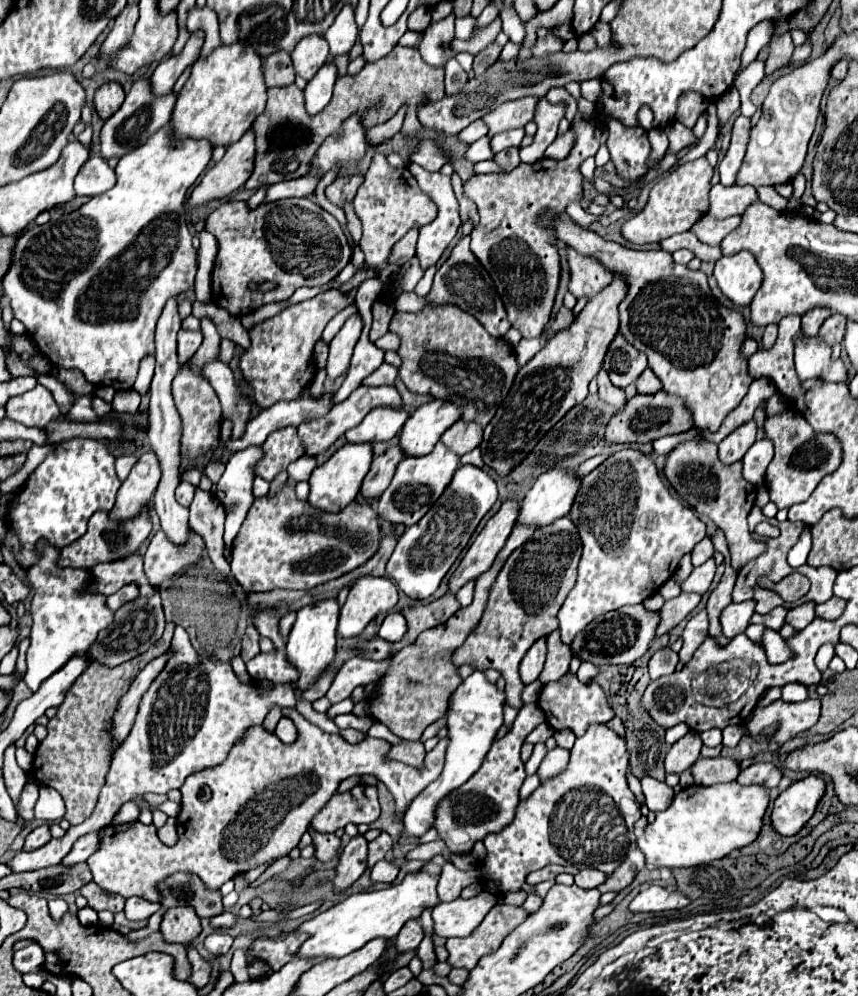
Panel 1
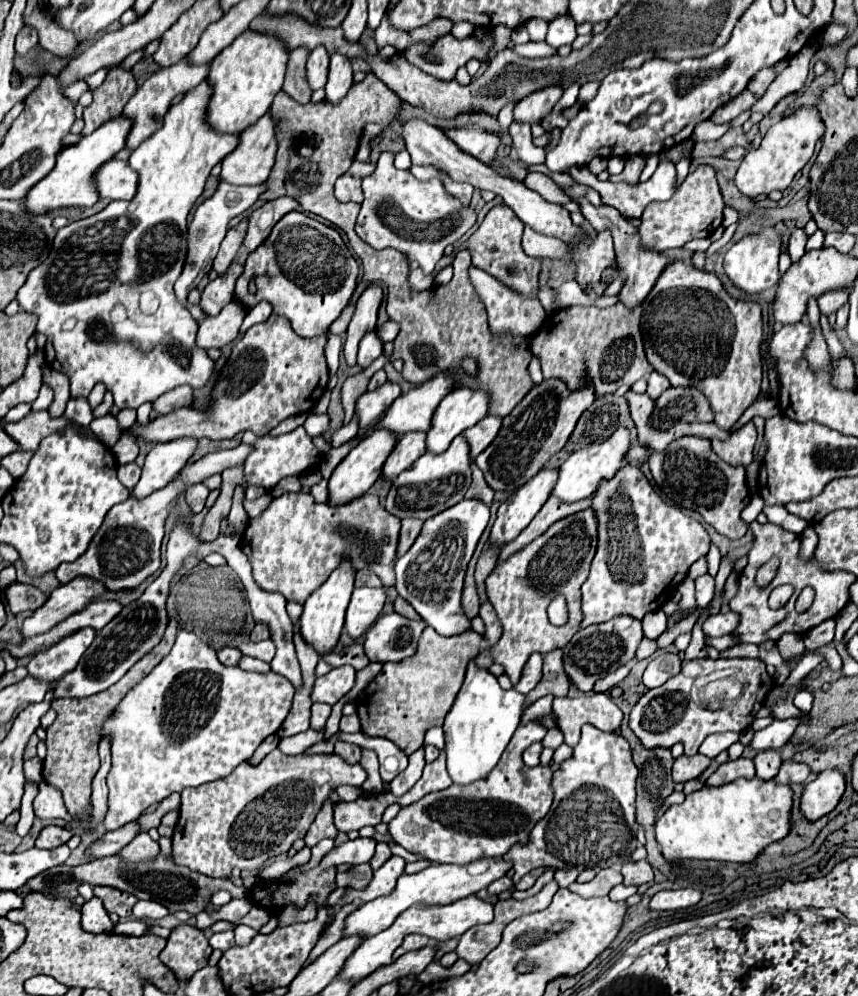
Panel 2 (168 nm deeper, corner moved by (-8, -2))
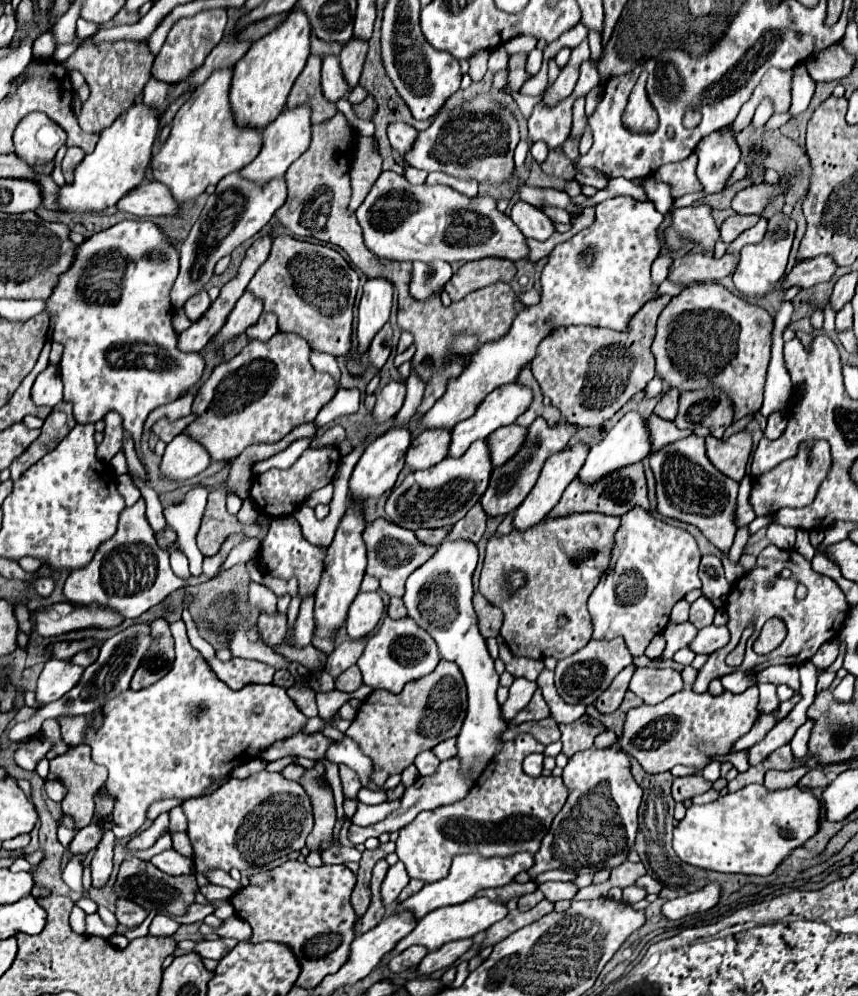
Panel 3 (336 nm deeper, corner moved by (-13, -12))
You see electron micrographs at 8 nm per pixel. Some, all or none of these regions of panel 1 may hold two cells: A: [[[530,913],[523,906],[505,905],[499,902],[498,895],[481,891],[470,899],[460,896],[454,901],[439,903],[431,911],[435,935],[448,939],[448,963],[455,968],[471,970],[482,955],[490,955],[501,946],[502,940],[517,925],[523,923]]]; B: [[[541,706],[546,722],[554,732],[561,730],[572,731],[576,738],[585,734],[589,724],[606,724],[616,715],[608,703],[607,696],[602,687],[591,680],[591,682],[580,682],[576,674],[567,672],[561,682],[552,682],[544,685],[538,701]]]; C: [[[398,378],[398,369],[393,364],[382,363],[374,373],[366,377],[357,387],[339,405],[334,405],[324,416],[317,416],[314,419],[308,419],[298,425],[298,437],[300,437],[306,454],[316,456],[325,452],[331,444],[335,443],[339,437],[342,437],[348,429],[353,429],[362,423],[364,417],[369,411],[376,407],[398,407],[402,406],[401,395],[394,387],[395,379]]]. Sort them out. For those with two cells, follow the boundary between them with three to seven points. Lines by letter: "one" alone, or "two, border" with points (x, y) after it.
A: two, border (498, 902), (468, 934), (451, 936), (448, 939)
B: one
C: two, border (362, 384), (369, 386), (393, 384)

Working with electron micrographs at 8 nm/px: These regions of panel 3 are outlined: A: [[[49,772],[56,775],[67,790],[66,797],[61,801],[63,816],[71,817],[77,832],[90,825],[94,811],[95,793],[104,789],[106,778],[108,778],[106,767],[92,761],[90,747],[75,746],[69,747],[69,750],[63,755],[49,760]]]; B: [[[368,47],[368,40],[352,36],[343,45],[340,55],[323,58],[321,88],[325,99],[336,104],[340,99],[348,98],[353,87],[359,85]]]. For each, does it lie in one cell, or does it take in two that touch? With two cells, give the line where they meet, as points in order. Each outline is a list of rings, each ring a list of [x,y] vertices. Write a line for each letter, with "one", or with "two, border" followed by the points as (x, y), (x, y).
A: one
B: two, border (339, 55), (338, 59), (343, 77), (352, 87)

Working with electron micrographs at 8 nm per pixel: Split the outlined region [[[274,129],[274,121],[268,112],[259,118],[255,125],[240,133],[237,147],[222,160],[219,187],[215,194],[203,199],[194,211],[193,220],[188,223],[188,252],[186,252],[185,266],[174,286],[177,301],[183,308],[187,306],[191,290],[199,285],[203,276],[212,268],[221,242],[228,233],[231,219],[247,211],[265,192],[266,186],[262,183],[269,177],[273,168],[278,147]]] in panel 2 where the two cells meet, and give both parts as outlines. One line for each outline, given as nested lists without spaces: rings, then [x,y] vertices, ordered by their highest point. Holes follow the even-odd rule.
[[[268,112],[259,118],[259,121],[255,125],[241,132],[237,147],[222,160],[220,182],[229,182],[229,184],[235,186],[262,185],[269,177],[270,171],[275,163],[278,146],[274,129],[274,121],[271,113]]]
[[[219,182],[215,194],[200,202],[194,211],[193,220],[188,223],[188,252],[186,252],[185,266],[174,286],[177,301],[183,308],[187,306],[191,290],[199,285],[203,276],[207,275],[207,272],[212,268],[221,242],[223,242],[225,234],[228,233],[231,219],[241,215],[254,205],[255,201],[265,192],[265,188],[264,185],[235,186],[229,182]]]

